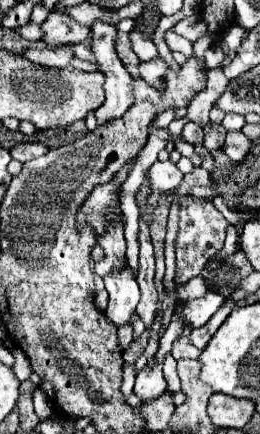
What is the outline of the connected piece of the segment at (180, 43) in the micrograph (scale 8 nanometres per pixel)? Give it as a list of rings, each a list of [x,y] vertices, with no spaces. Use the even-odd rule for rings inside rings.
[[[170,30],[164,34],[164,40],[166,40],[166,44],[168,44],[168,48],[170,48],[172,52],[182,52],[182,54],[186,54],[186,56],[192,56],[192,52],[194,52],[190,40],[186,40],[186,38],[170,32]]]

